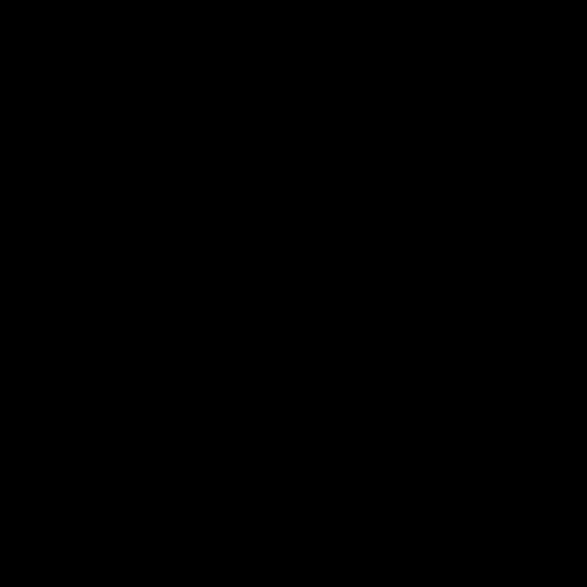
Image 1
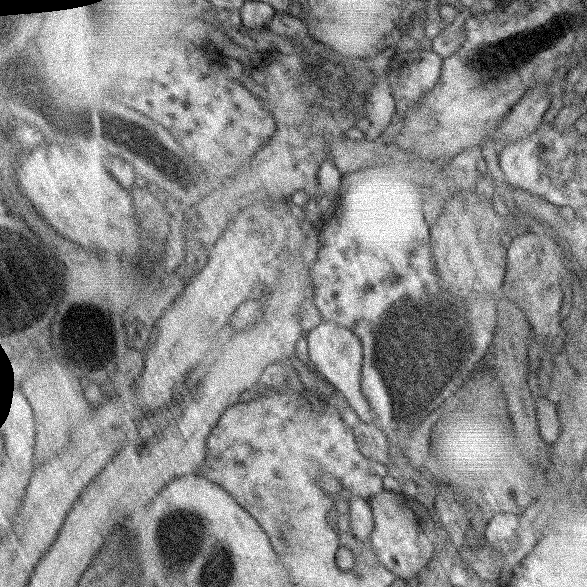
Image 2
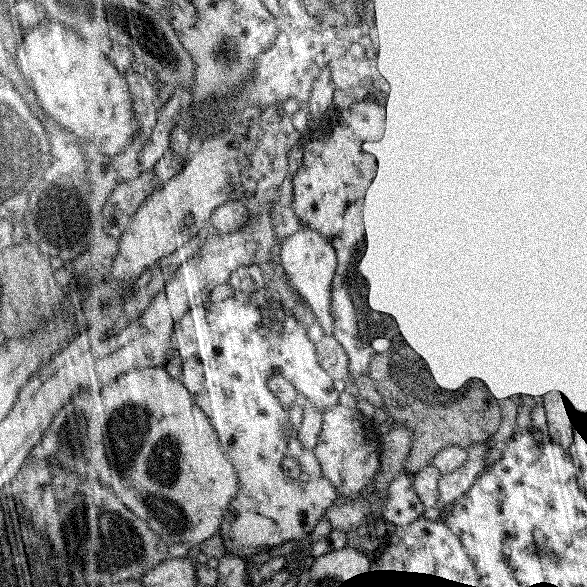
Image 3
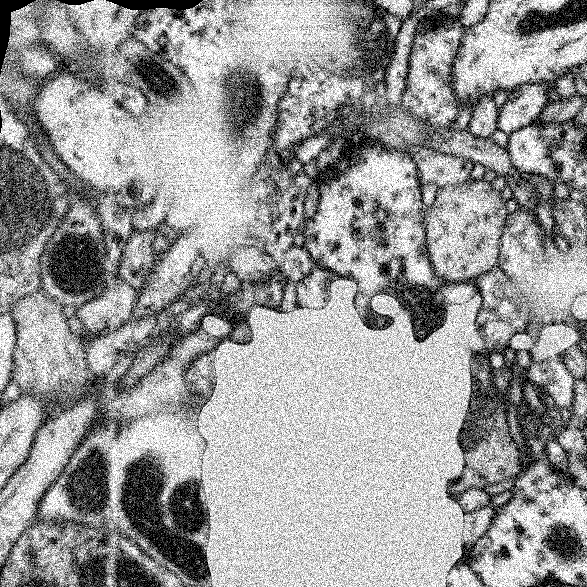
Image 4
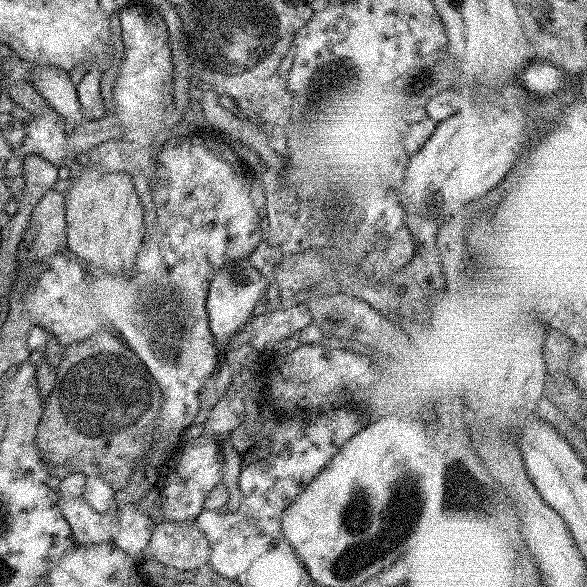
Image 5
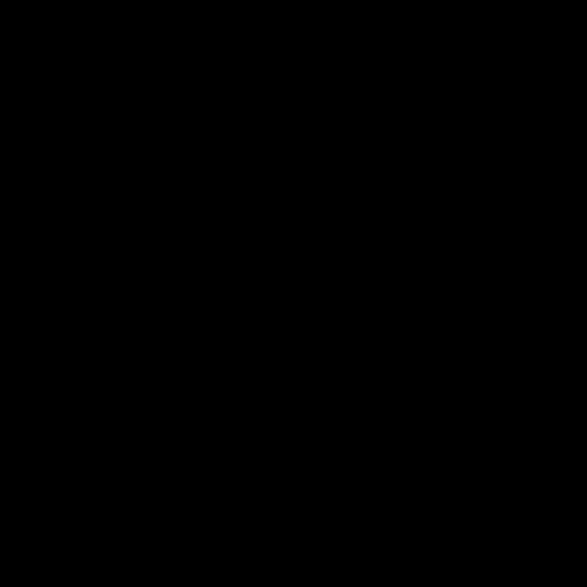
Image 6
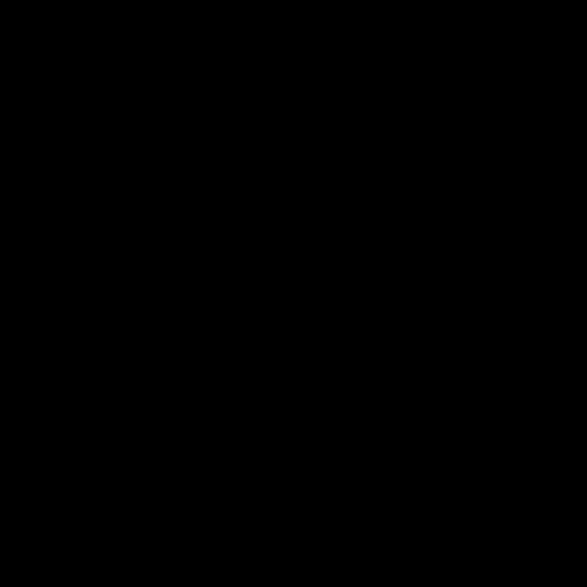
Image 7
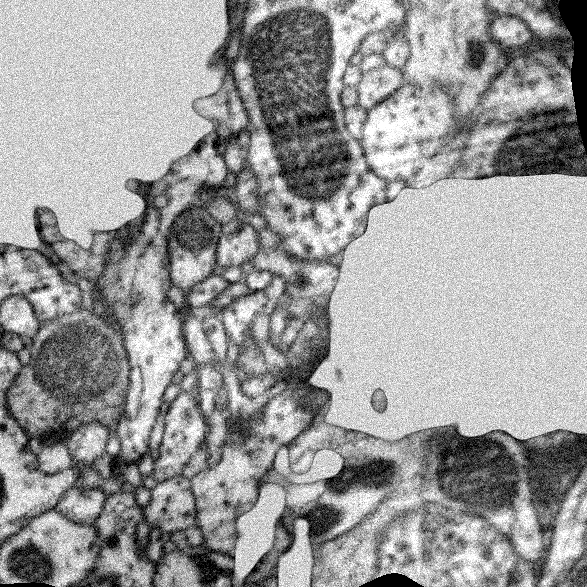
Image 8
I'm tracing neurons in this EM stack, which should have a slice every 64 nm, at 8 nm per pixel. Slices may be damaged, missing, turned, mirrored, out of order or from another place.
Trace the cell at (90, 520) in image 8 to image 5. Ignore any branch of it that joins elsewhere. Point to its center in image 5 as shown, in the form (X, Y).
(89, 528)

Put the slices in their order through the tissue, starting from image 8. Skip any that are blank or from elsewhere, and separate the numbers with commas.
8, 5, 4, 3, 2

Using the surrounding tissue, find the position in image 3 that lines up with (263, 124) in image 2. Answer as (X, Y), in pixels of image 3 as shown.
(265, 27)

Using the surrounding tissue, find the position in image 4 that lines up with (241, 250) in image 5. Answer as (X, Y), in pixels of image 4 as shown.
(324, 256)

